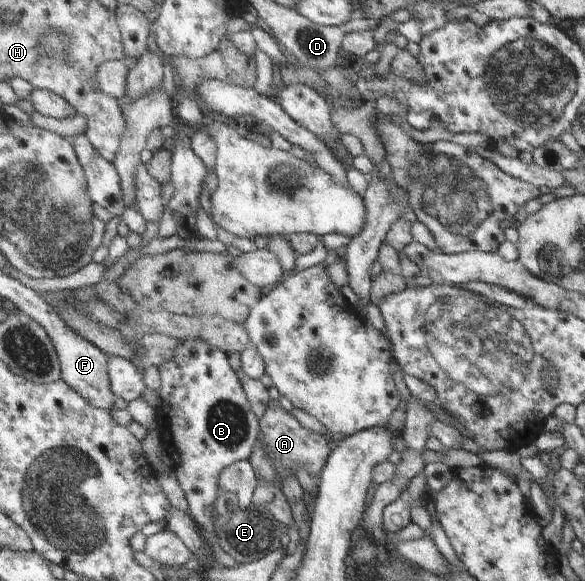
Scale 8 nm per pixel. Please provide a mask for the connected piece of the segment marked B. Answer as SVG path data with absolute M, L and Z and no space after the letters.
M200 339L182 340L182 345L176 349L176 357L172 359L172 361L160 365L159 370L163 384L161 392L159 393L161 401L160 407L157 409L157 423L160 431L160 439L162 441L162 449L164 449L172 459L172 468L188 501L188 512L198 524L200 535L204 537L204 541L206 541L210 547L214 545L214 543L220 545L220 537L218 537L218 533L216 533L216 513L214 513L214 503L218 501L220 493L220 481L218 481L218 479L220 479L220 475L222 475L222 471L224 471L226 467L230 467L230 465L237 461L250 459L254 451L254 445L256 445L256 441L258 441L258 435L260 435L259 417L252 411L250 401L248 401L248 397L246 397L246 393L244 393L244 389L242 389L242 384L238 379L237 373L230 367L228 355L226 355L222 349L216 349L214 345L208 345L206 341L200 341Z

